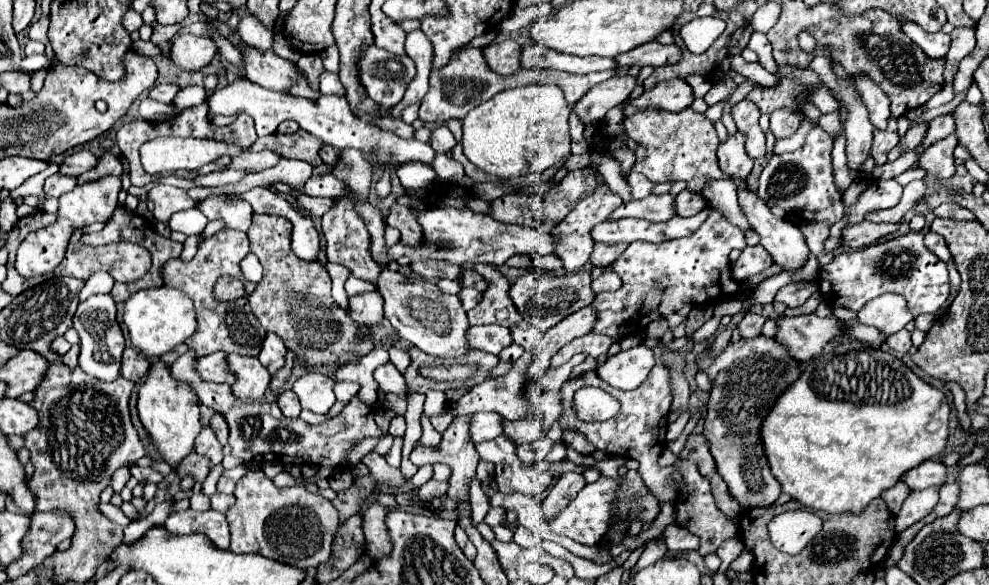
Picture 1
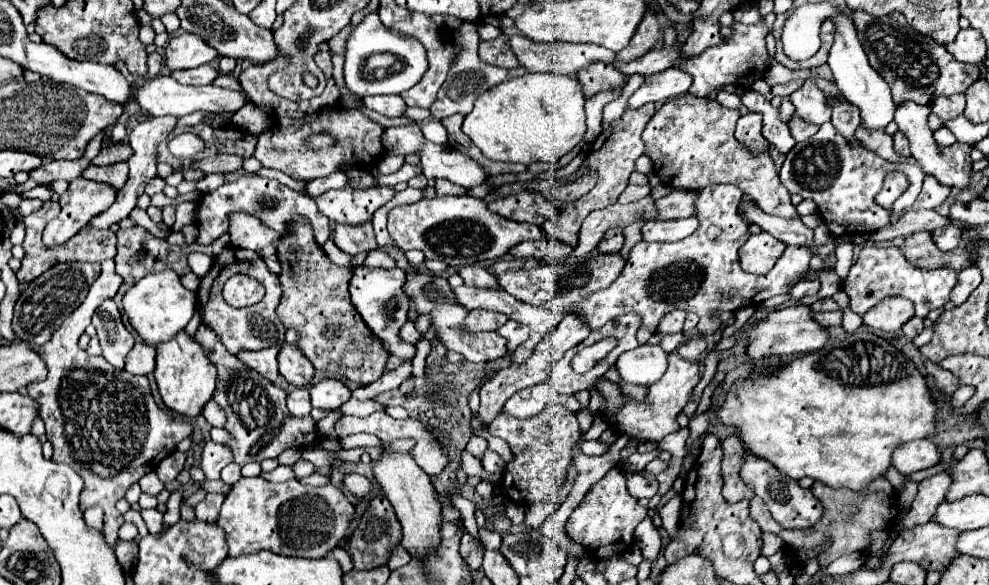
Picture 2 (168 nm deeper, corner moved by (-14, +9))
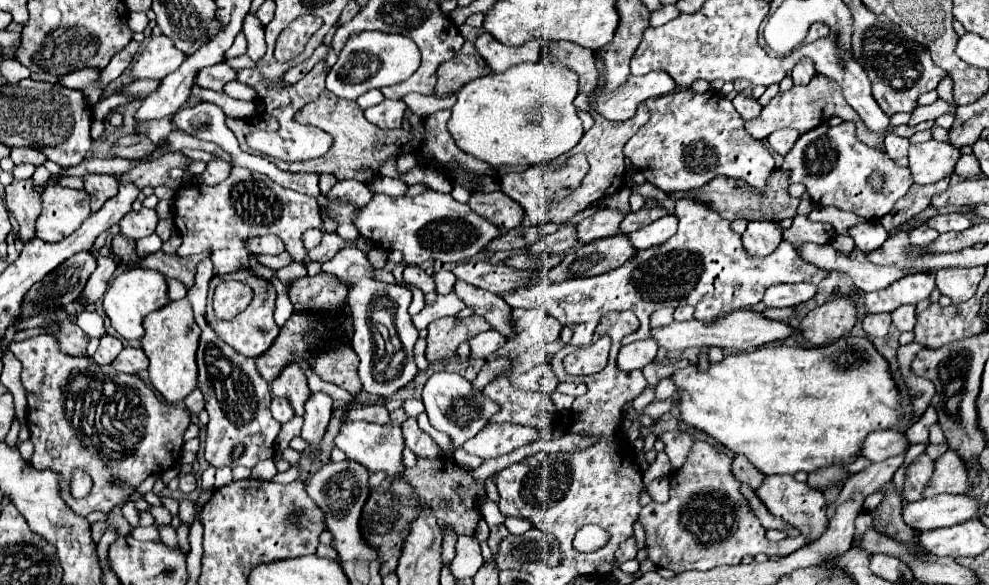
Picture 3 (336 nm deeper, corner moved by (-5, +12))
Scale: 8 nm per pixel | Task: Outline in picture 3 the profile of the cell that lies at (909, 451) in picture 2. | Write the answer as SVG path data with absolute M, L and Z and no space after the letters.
M892 428L892 430L880 430L874 434L868 434L864 446L862 446L862 454L870 460L870 462L884 462L892 456L900 456L910 448L910 442L906 438L906 434L902 434L900 430Z

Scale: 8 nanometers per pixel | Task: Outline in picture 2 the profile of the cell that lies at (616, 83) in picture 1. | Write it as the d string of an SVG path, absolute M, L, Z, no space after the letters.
M601 61L595 65L589 65L587 69L577 73L577 79L583 85L583 93L585 97L593 97L599 91L607 91L607 89L619 89L621 85L625 85L627 77L623 73L619 73L615 67L611 65L603 65Z

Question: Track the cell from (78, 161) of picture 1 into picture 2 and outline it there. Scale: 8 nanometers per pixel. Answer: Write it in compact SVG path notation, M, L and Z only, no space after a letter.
M123 141L123 143L111 143L111 145L103 147L101 153L91 163L95 163L95 165L113 165L113 163L127 161L129 157L131 157L131 147L127 145L127 141Z

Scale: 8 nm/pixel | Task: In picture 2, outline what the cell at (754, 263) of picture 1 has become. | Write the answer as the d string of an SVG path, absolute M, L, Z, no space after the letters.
M761 231L759 235L751 235L747 243L739 249L741 267L747 273L765 275L773 269L775 261L783 255L787 245L783 245L779 239L771 237L769 233Z

